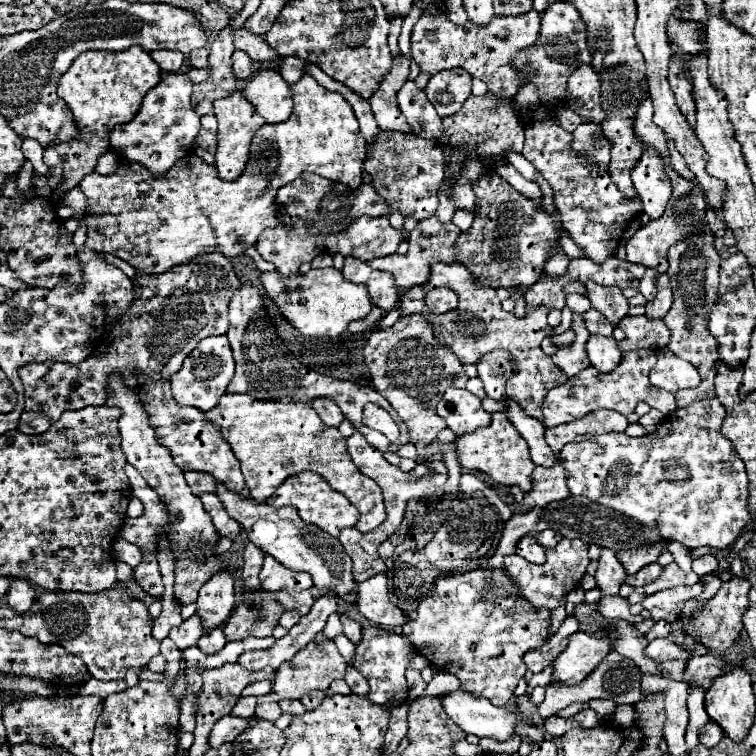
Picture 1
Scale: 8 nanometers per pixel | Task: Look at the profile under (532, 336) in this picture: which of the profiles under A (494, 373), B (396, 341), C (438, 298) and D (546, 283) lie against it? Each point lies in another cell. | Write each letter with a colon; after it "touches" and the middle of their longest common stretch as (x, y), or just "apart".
A: touches (514, 364)
B: touches (435, 336)
C: touches (450, 309)
D: touches (539, 305)

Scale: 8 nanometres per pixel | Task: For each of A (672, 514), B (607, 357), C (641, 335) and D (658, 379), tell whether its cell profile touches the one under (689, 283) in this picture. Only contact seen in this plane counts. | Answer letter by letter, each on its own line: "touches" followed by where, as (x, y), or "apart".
A: touches (695, 402)
B: apart
C: touches (669, 331)
D: touches (689, 363)

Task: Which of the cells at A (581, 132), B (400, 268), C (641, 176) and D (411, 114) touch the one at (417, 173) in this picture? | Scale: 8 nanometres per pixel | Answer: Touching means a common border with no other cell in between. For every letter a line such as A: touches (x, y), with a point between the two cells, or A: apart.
A: apart
B: touches (426, 218)
C: apart
D: touches (424, 137)

